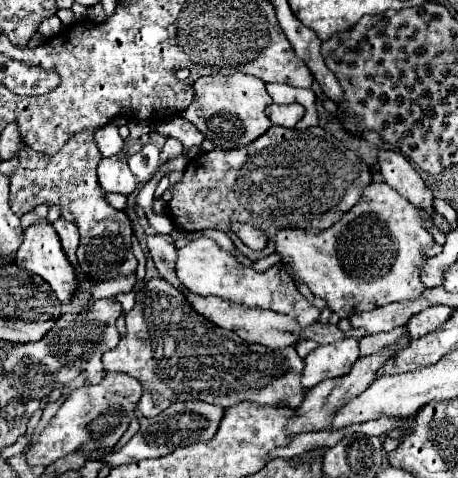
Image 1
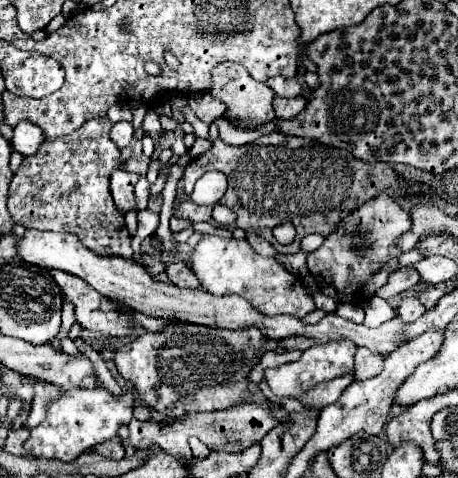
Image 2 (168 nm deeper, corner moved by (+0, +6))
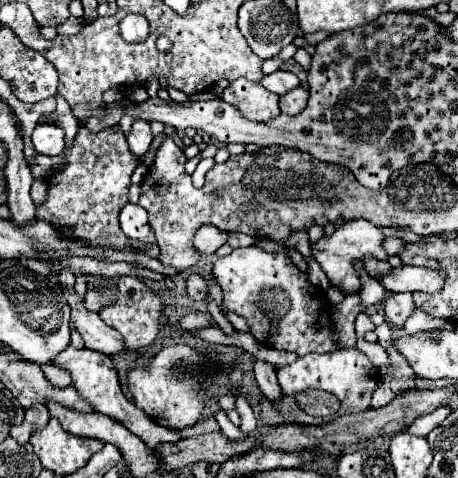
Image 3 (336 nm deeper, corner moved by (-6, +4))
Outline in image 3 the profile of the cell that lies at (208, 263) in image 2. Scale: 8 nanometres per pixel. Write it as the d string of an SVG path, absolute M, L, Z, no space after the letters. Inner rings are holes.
M261 247L235 249L231 255L217 259L213 275L223 289L225 309L247 321L257 343L273 349L295 351L299 357L307 353L335 351L333 329L329 325L319 325L323 311L321 297L313 291L307 273L299 271L285 251L267 253ZM299 315L303 315L301 323Z

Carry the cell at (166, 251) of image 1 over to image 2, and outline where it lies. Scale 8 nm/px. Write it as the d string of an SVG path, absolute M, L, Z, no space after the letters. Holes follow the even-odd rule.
M183 261L169 263L167 269L165 269L165 273L171 279L171 283L175 283L177 287L183 287L183 289L197 289L199 287L197 277L193 275L193 271Z

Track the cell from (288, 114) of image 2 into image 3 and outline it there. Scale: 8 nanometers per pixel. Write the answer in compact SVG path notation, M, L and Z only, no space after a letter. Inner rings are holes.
M295 87L295 89L287 91L279 101L281 113L285 113L285 115L297 115L299 111L303 111L305 105L307 105L307 91L303 87Z

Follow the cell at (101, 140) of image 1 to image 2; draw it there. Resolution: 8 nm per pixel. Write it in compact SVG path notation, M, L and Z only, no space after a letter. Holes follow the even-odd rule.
M119 121L119 123L113 123L113 127L111 127L111 139L113 139L113 143L119 147L119 149L125 149L125 147L129 147L131 145L131 141L133 141L133 127L131 127L131 123L127 123L127 121Z

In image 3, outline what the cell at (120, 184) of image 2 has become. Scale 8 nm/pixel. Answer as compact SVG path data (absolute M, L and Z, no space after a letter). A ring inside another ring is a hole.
M127 205L121 215L121 229L127 237L131 239L139 239L147 245L155 245L155 235L153 235L153 229L149 225L149 219L147 219L147 211L143 211L143 207L139 205Z

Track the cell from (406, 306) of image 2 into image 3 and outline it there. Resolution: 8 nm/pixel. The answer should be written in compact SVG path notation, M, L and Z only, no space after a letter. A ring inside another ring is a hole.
M395 293L383 299L383 311L385 311L385 319L395 327L395 329L403 329L407 317L411 315L411 311L415 309L411 293Z

